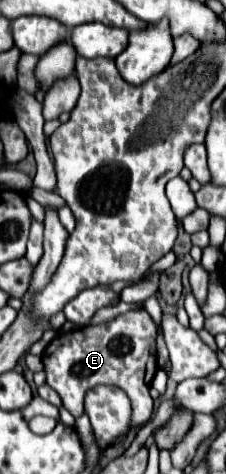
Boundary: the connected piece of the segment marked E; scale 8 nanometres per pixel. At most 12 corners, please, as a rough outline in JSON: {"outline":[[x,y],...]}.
{"outline":[[143,310],[57,332],[47,384],[79,418],[97,384],[153,414],[157,326]]}

